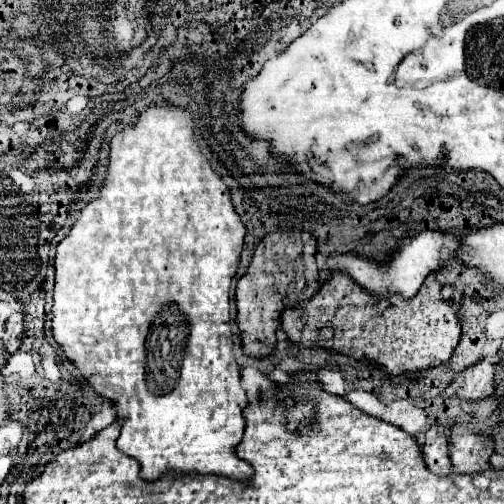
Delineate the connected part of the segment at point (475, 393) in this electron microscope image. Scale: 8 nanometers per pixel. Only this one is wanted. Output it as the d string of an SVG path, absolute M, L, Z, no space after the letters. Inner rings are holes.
M482 359L476 365L468 367L460 373L462 387L458 389L458 397L478 401L494 393L494 363Z

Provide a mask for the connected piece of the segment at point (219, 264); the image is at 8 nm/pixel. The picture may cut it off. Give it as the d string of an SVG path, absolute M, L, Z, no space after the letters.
M160 99L152 101L152 105L148 105L138 115L138 119L118 131L108 145L108 167L106 179L100 187L100 197L84 203L78 209L76 223L56 249L56 287L52 307L54 339L62 345L68 359L82 371L84 379L94 387L94 391L116 403L118 417L124 417L118 449L142 465L142 479L146 481L158 479L168 469L186 473L216 473L230 479L248 479L252 475L252 467L246 461L240 461L234 449L244 433L242 407L246 407L248 399L240 385L240 369L232 351L234 343L230 327L230 283L238 269L246 227L232 205L230 189L226 187L224 179L210 167L210 159L206 159L204 151L200 149L198 137L194 135L196 121L198 117L194 117L190 109L176 107L166 99Z

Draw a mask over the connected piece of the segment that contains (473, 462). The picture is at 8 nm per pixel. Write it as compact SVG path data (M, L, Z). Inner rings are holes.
M454 423L450 435L450 459L456 473L478 473L490 467L488 457L494 453L492 435L474 433L464 423Z

